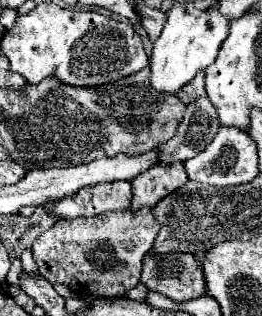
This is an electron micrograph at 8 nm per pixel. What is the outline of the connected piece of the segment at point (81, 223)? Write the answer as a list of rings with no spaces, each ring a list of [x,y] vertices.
[[[37,208],[33,216],[37,216],[37,232],[43,232],[33,244],[33,258],[39,266],[39,274],[51,284],[67,286],[77,296],[115,296],[135,288],[141,278],[141,260],[151,250],[161,228],[151,208],[141,208],[135,214],[131,210],[105,212],[103,216],[79,218],[73,222],[57,222],[57,218],[47,216],[43,208]]]

